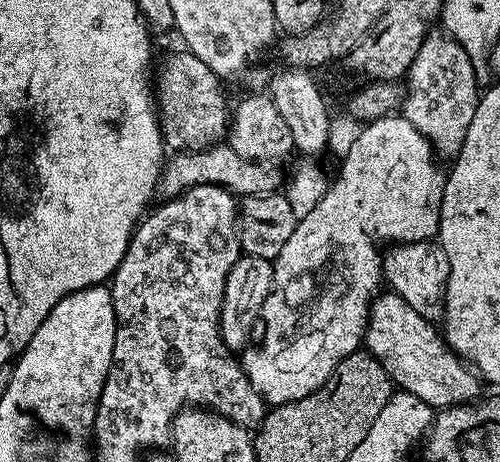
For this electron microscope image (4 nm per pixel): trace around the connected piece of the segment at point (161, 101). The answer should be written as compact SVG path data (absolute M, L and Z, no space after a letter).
M179 48L156 66L156 109L165 145L174 152L206 150L227 137L232 117L223 79L200 56Z

